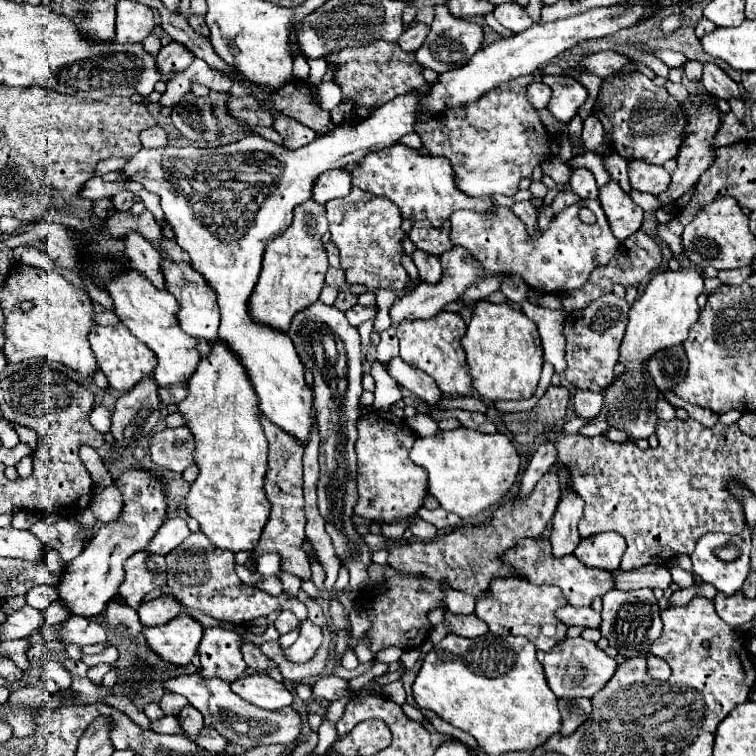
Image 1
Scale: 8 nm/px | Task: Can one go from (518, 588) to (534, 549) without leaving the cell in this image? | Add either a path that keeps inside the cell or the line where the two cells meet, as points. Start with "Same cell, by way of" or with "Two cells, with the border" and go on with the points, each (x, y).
Two cells, with the border (517, 576), (523, 577), (533, 584), (558, 586), (568, 600), (568, 605)

